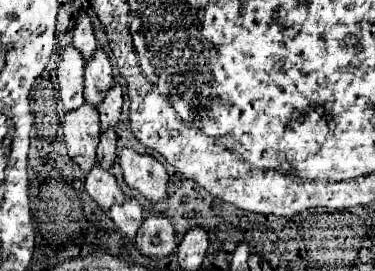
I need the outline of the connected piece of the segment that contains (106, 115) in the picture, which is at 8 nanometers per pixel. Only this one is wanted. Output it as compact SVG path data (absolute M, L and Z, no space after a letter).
M114 84L110 88L104 102L98 106L98 114L100 114L102 130L114 128L120 122L120 114L122 114L122 88L120 88L120 84Z

